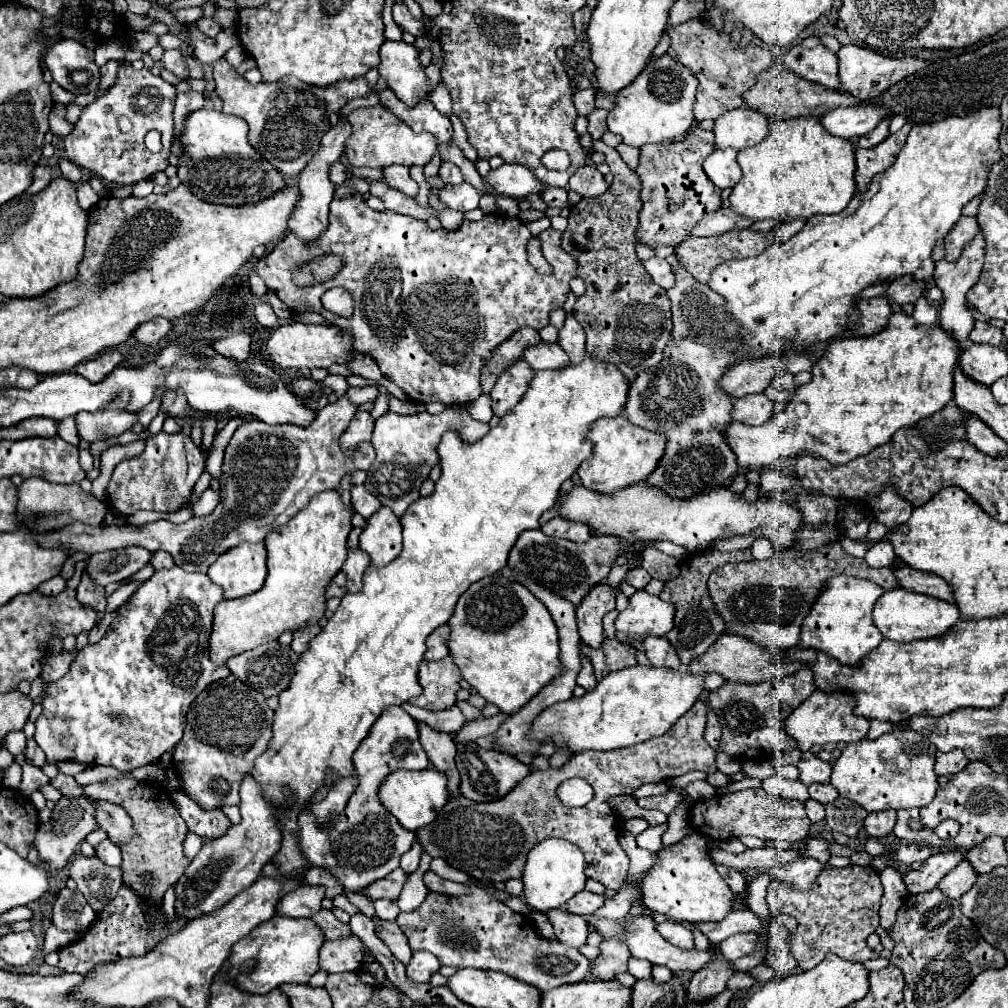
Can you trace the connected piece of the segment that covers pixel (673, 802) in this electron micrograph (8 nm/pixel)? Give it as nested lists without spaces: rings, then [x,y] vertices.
[[[665,792],[661,796],[644,797],[636,800],[637,804],[644,809],[659,810],[663,814],[671,814],[679,802],[679,796],[675,792]]]

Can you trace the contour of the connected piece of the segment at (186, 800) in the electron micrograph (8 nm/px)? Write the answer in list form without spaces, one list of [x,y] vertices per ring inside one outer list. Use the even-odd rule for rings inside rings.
[[[173,794],[173,802],[179,806],[181,818],[187,822],[189,830],[201,836],[203,840],[213,840],[223,836],[231,822],[221,810],[201,810],[189,796]]]

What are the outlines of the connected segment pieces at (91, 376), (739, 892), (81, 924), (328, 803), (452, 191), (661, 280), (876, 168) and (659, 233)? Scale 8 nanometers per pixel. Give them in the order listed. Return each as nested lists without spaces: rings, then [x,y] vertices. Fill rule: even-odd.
[[[109,350],[109,352],[103,352],[101,356],[97,356],[93,360],[81,362],[77,366],[77,374],[87,378],[89,382],[101,382],[115,366],[121,364],[121,360],[123,360],[123,356],[117,350]]]
[[[716,866],[716,869],[721,874],[721,878],[727,878],[727,884],[731,888],[731,892],[735,894],[735,898],[745,900],[745,896],[747,896],[747,882],[745,882],[745,878],[737,870],[727,868],[727,866]]]
[[[69,888],[59,890],[57,898],[53,900],[51,912],[53,912],[51,924],[59,930],[85,932],[95,920],[95,914],[91,906],[85,902],[83,894],[79,894],[77,890],[69,890]]]
[[[585,356],[585,360],[579,364],[579,366],[569,366],[565,370],[541,370],[541,372],[535,372],[535,378],[533,382],[529,384],[529,390],[527,394],[523,396],[523,400],[515,406],[515,410],[507,412],[501,420],[499,420],[499,426],[491,428],[481,440],[477,440],[475,444],[465,444],[455,432],[447,432],[443,434],[439,446],[437,446],[437,454],[439,454],[439,460],[441,460],[441,478],[435,482],[435,490],[431,496],[427,498],[419,498],[415,500],[407,510],[405,514],[401,516],[401,526],[403,526],[403,550],[401,554],[389,562],[387,566],[383,568],[367,568],[367,574],[363,578],[363,588],[357,592],[357,594],[345,594],[339,608],[335,610],[335,614],[329,618],[327,626],[321,630],[321,634],[317,634],[311,642],[309,642],[309,650],[299,654],[299,662],[295,666],[295,672],[293,678],[291,678],[291,684],[287,690],[283,690],[283,694],[279,694],[279,708],[275,710],[275,718],[273,718],[273,738],[269,742],[269,748],[255,760],[255,768],[251,770],[251,776],[261,784],[263,788],[263,796],[273,802],[279,812],[277,812],[277,822],[279,822],[279,830],[281,830],[281,850],[279,854],[275,854],[275,858],[271,858],[271,864],[277,866],[279,874],[287,876],[287,878],[295,878],[299,882],[303,882],[303,872],[307,868],[307,860],[305,856],[301,854],[301,848],[299,848],[299,814],[303,810],[311,812],[317,820],[317,824],[325,826],[329,822],[333,822],[343,810],[345,810],[345,804],[349,800],[349,796],[353,794],[355,786],[359,784],[357,780],[357,774],[355,774],[355,766],[353,766],[353,752],[357,750],[357,746],[361,744],[361,740],[369,734],[373,722],[379,718],[381,710],[385,710],[387,706],[401,706],[403,702],[409,702],[413,696],[419,696],[421,694],[421,686],[417,682],[417,670],[419,670],[419,662],[423,660],[423,654],[425,654],[425,638],[431,634],[431,630],[435,630],[437,626],[441,624],[447,624],[447,620],[451,618],[453,610],[455,610],[455,604],[457,604],[457,598],[477,580],[485,578],[485,576],[493,576],[497,574],[505,564],[507,564],[507,556],[509,556],[509,550],[513,548],[517,536],[523,532],[523,530],[533,530],[533,528],[539,528],[539,518],[545,510],[553,508],[555,500],[557,500],[557,494],[559,494],[559,488],[561,484],[571,478],[579,464],[587,458],[591,458],[591,448],[593,444],[585,440],[587,436],[587,430],[589,430],[589,424],[593,424],[597,418],[605,418],[605,416],[619,416],[623,406],[625,406],[625,400],[627,400],[627,390],[629,390],[629,384],[625,380],[623,374],[619,374],[619,370],[611,364],[605,364],[605,362],[599,362],[597,358],[591,358],[591,356]],[[331,782],[331,788],[327,792],[327,796],[319,802],[311,802],[313,796],[325,786]],[[283,790],[289,790],[291,792],[291,798],[293,798],[293,804],[287,802],[287,794]]]
[[[445,184],[437,196],[439,196],[439,202],[445,204],[447,208],[461,210],[461,212],[475,210],[479,206],[479,198],[481,198],[481,194],[471,184],[459,184],[459,186]]]
[[[655,256],[655,258],[651,258],[651,260],[645,260],[643,264],[645,264],[645,268],[649,270],[651,278],[653,278],[661,288],[669,290],[669,288],[675,284],[675,274],[671,272],[671,266],[669,266],[667,260]]]
[[[905,124],[897,134],[889,134],[881,144],[877,144],[875,148],[863,150],[857,148],[855,152],[855,184],[857,190],[865,190],[871,182],[871,178],[879,172],[883,172],[885,168],[889,168],[895,160],[895,154],[899,152],[899,146],[903,146],[907,132],[909,132],[909,124]]]
[[[699,126],[677,144],[659,146],[647,144],[641,148],[641,160],[637,168],[637,176],[643,184],[641,202],[643,208],[639,212],[639,230],[637,244],[645,244],[649,248],[657,246],[679,246],[695,228],[695,224],[707,214],[721,208],[721,190],[707,178],[703,172],[703,160],[715,150],[715,136]]]

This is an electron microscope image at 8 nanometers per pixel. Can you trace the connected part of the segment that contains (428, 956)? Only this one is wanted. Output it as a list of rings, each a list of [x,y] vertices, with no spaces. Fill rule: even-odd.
[[[413,952],[409,964],[407,964],[407,978],[411,978],[417,984],[429,982],[429,978],[439,970],[439,960],[431,952]]]

